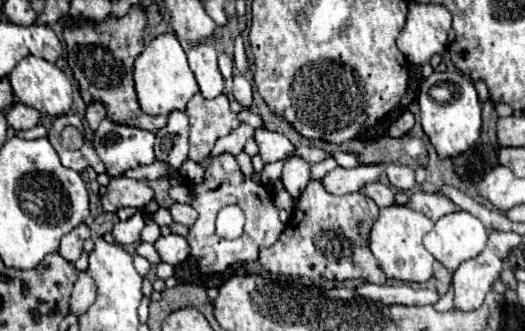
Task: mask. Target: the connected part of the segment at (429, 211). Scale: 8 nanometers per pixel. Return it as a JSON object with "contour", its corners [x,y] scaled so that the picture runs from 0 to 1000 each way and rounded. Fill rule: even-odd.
{"contour":[[[806,577],[779,583],[775,625],[787,637],[810,644],[825,668],[832,668],[836,656],[844,656],[851,644],[874,637],[874,625],[867,613],[859,613],[851,595],[836,595],[836,589],[821,589],[821,583],[806,583]]]}

